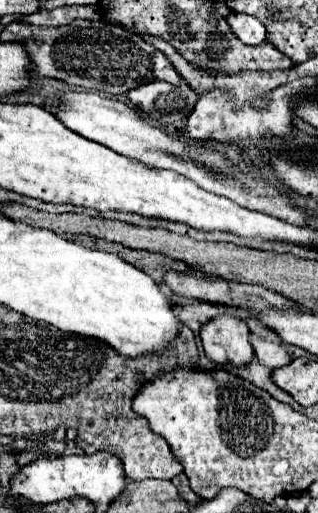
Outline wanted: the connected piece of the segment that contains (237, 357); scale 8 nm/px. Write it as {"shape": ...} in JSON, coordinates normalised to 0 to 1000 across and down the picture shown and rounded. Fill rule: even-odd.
{"shape":[[[695,612],[632,639],[632,667],[651,698],[689,713],[777,713],[796,702],[783,639],[764,620]]]}

